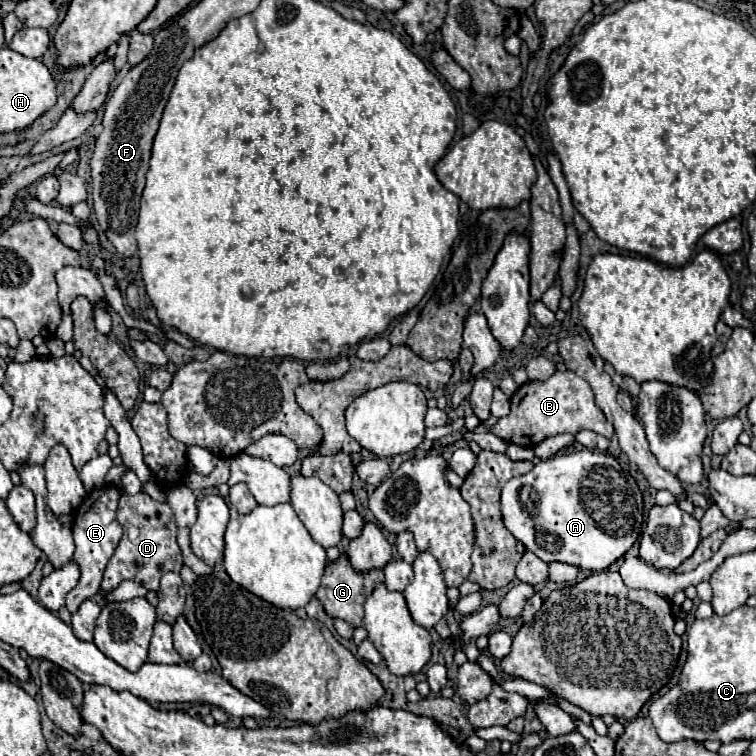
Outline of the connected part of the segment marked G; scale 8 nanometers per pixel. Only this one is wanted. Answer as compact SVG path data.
M345 556L345 558L339 558L335 564L325 568L323 582L321 582L321 588L317 592L317 598L331 618L341 618L341 620L349 622L353 628L359 628L363 624L363 604L365 604L367 596L375 590L375 586L379 586L381 582L383 582L383 570L381 568L359 574L351 568L351 564Z

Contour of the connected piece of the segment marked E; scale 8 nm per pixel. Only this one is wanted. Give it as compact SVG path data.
M105 486L99 488L95 492L91 492L83 504L77 508L75 512L75 522L73 522L73 538L75 538L75 562L79 566L81 578L77 582L77 586L67 594L67 608L69 612L77 612L79 604L87 598L93 598L99 592L99 584L103 578L103 570L109 562L109 558L113 556L113 550L117 548L117 542L123 534L117 518L115 518L115 510L117 510L117 498L121 498L119 488L115 486Z

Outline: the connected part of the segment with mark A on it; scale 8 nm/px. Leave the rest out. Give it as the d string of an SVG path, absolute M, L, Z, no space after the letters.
M581 448L541 460L531 472L511 478L501 494L501 512L507 530L523 542L525 550L537 554L543 562L565 562L581 570L599 572L619 560L639 538L643 524L643 496L637 482L613 456Z

